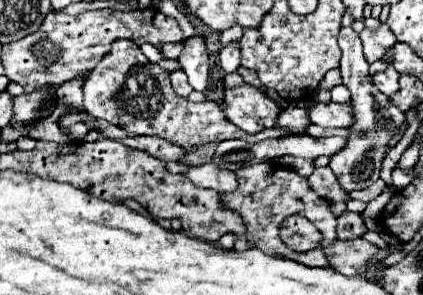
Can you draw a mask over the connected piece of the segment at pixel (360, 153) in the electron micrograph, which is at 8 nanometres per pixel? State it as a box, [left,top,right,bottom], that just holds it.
[331,26,405,192]

